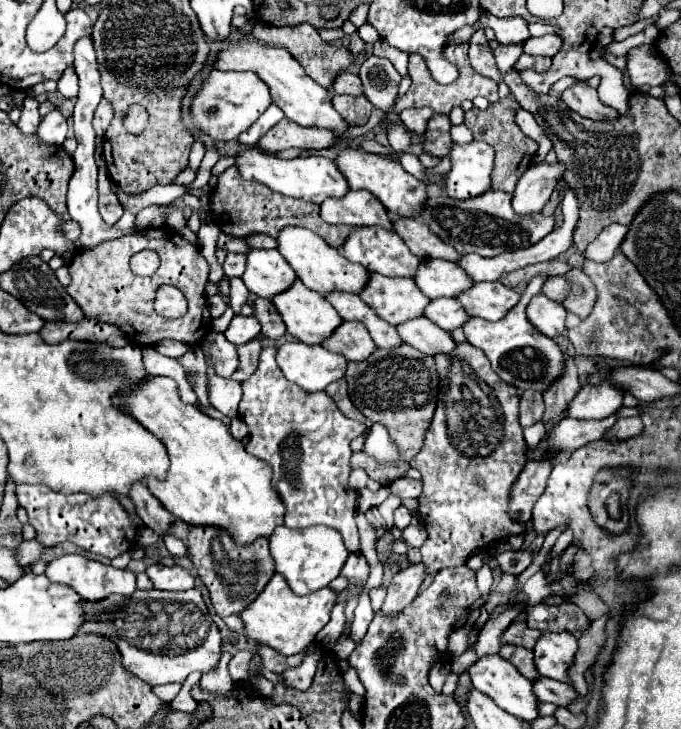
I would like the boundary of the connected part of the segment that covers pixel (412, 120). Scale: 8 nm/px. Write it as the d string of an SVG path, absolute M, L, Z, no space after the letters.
M409 108L402 111L399 115L401 122L410 132L424 134L426 122L434 112L430 108Z

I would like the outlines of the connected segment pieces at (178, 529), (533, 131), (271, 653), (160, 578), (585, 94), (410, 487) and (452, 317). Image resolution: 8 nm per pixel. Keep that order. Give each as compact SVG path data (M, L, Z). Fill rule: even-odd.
M176 520L170 527L168 534L178 537L187 546L188 544L189 525L181 520Z
M518 108L516 110L516 124L520 126L520 130L524 132L524 134L528 134L532 140L536 140L538 142L538 154L542 152L542 156L540 158L544 158L546 156L546 150L550 150L552 148L552 144L550 144L550 140L548 140L548 136L544 134L544 130L538 126L538 122L534 120L534 116L528 112L528 110L524 110L524 108Z
M258 646L258 656L262 658L262 666L266 670L286 670L290 666L298 666L302 662L302 658L306 656L306 652L296 654L296 656L282 656L276 650L268 648L268 646Z
M152 564L146 568L146 574L158 590L188 590L194 586L192 574L180 566L170 568L164 564Z
M584 82L576 84L576 100L566 100L566 106L578 112L582 118L590 118L590 120L598 120L598 118L616 120L620 116L618 110L602 104L598 98L598 92L586 86Z
M400 478L400 480L390 484L390 492L400 496L400 498L418 498L422 492L422 480Z
M454 298L430 300L428 306L424 308L424 316L438 324L442 330L460 328L464 320L468 320L468 314L464 312L464 308L460 308L460 304Z

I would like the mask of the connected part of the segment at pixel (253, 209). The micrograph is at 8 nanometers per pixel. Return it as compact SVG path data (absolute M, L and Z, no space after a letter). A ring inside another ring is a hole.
M228 168L226 172L218 176L218 186L212 192L210 202L212 202L210 206L212 220L220 226L222 232L238 236L238 238L244 238L250 234L268 234L276 238L276 232L280 232L280 228L284 226L302 226L322 236L332 248L340 248L340 244L348 236L348 230L352 230L348 226L326 224L320 218L318 204L304 202L304 200L292 200L288 196L280 196L278 192L272 192L270 188L264 188L264 184L240 180L240 174L236 172L236 168Z

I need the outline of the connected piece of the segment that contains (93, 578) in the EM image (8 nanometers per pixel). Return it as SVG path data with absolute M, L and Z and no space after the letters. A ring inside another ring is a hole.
M66 554L66 556L60 556L52 562L48 562L44 574L48 576L48 580L52 580L56 584L66 584L66 586L74 588L84 600L102 600L114 592L130 596L136 590L136 576L130 570L118 570L114 566L106 566L96 560L88 560L80 554Z

